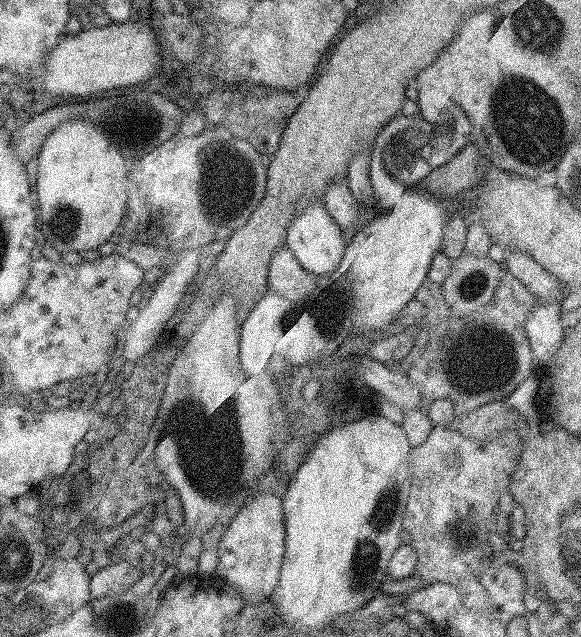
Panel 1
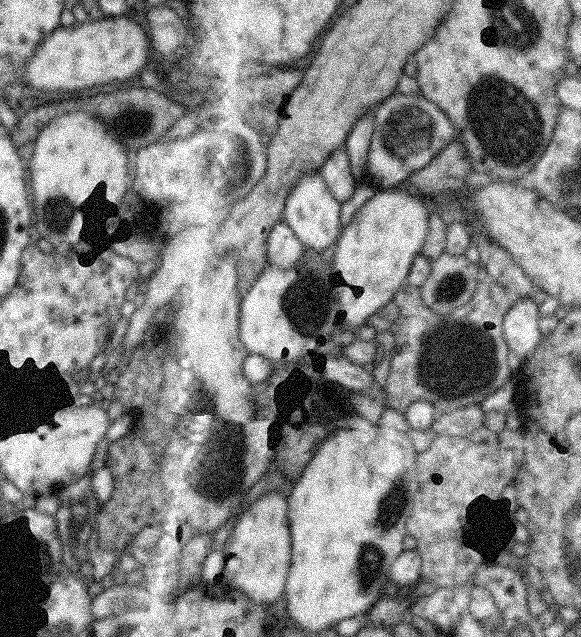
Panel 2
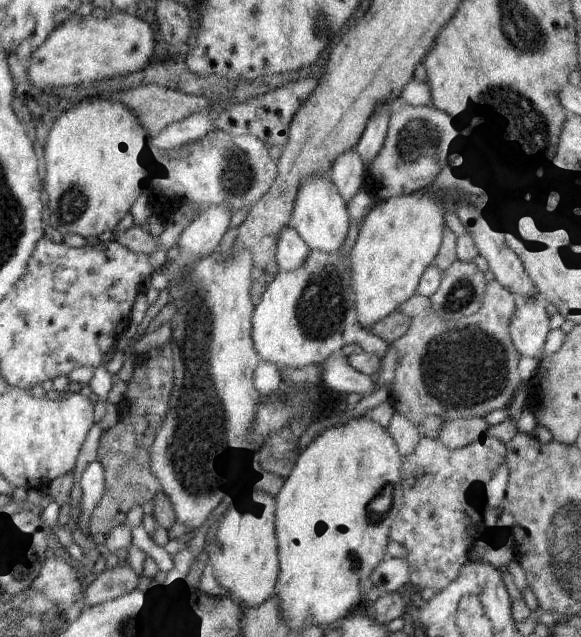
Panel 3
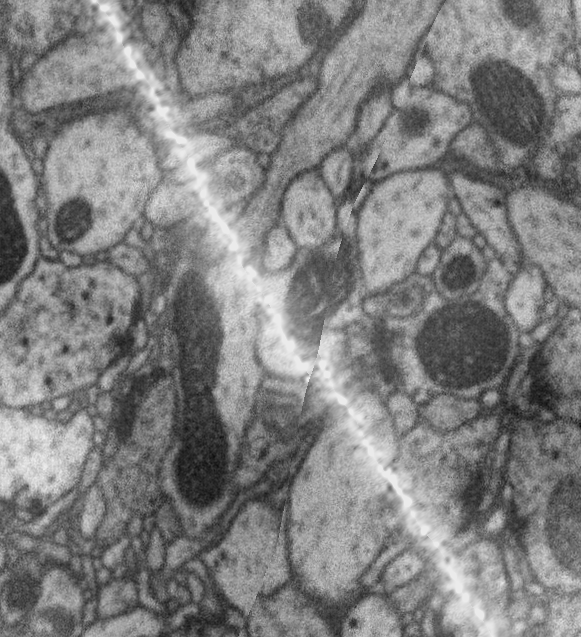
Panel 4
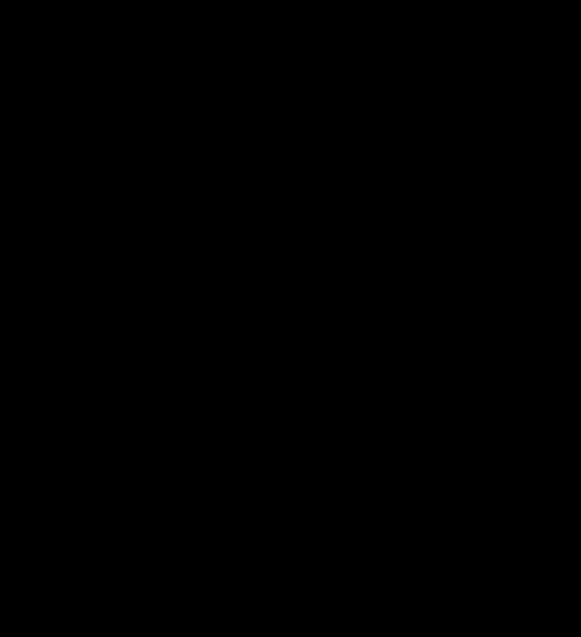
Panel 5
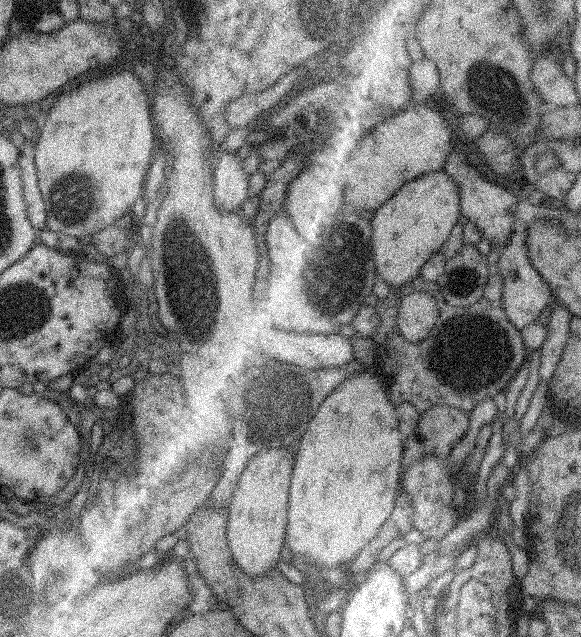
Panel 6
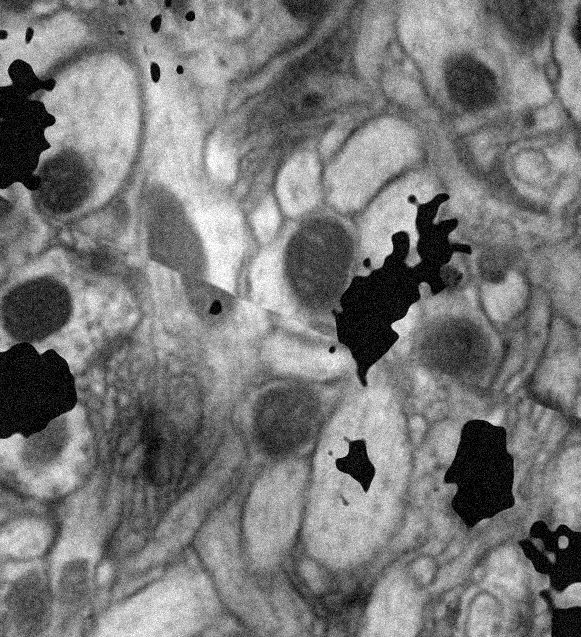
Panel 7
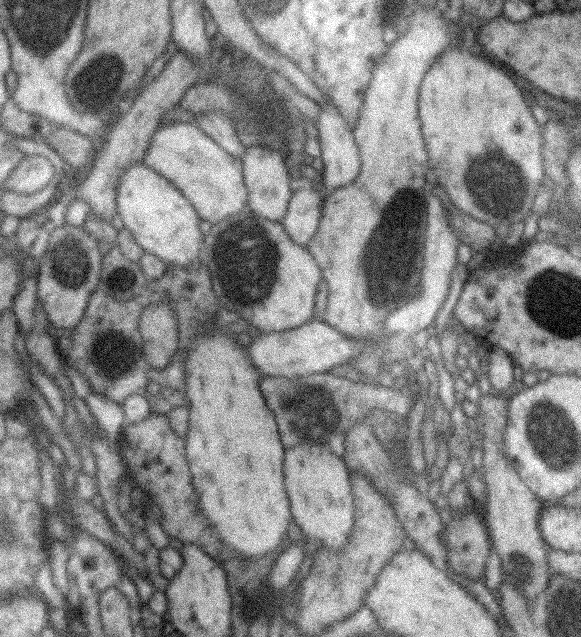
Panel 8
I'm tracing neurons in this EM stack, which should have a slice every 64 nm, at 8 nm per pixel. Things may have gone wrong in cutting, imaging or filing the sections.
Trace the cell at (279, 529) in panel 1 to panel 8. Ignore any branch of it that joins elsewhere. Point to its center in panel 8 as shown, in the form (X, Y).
(317, 487)

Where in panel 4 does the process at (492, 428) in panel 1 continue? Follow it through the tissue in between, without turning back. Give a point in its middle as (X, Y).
(445, 413)

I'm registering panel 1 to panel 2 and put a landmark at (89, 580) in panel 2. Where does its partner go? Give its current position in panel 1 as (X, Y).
(88, 558)

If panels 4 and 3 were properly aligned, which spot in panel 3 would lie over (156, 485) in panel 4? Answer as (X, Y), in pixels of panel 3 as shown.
(155, 464)

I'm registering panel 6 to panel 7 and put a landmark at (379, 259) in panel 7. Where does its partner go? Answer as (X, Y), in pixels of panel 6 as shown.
(398, 258)

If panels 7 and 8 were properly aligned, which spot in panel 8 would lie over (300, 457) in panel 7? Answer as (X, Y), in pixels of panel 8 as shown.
(295, 451)

